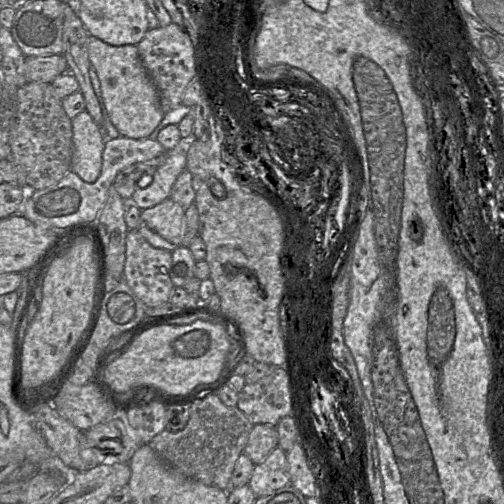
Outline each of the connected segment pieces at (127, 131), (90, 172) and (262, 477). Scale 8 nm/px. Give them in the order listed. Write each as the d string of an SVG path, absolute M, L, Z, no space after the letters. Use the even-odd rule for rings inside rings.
M89 35L88 55L100 81L107 113L120 135L132 139L149 137L163 119L164 112L158 91L142 64L137 46L113 46Z
M84 110L72 119L72 136L71 171L83 181L92 183L98 178L102 167L105 147L102 129Z
M275 447L266 459L255 465L248 483L256 497L264 497L291 485L287 452Z

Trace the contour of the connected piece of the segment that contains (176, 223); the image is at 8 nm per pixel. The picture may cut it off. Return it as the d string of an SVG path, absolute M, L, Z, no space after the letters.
M170 197L150 208L142 209L140 222L145 223L151 230L175 245L181 245L185 234L185 208Z

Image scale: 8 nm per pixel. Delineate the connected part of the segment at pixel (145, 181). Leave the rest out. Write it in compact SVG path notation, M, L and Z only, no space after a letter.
M168 152L159 154L153 159L134 163L121 170L113 181L113 186L123 198L131 198L138 188L145 188L151 181L157 167L168 158Z

